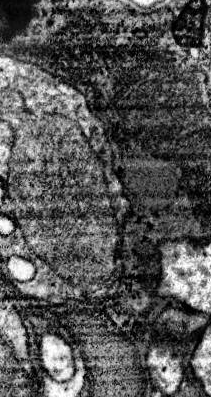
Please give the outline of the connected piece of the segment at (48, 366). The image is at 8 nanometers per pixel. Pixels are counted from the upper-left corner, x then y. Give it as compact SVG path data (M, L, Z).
M43 333L39 339L41 367L55 381L69 381L73 377L73 353L69 343L57 333Z

